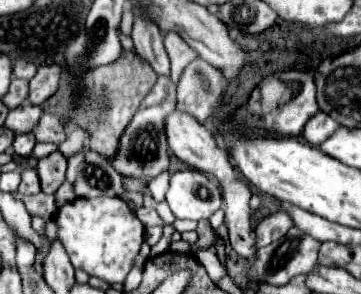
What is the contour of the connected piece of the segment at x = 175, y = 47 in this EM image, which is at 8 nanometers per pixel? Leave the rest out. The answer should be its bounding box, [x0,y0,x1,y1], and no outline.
[164,32,198,82]

